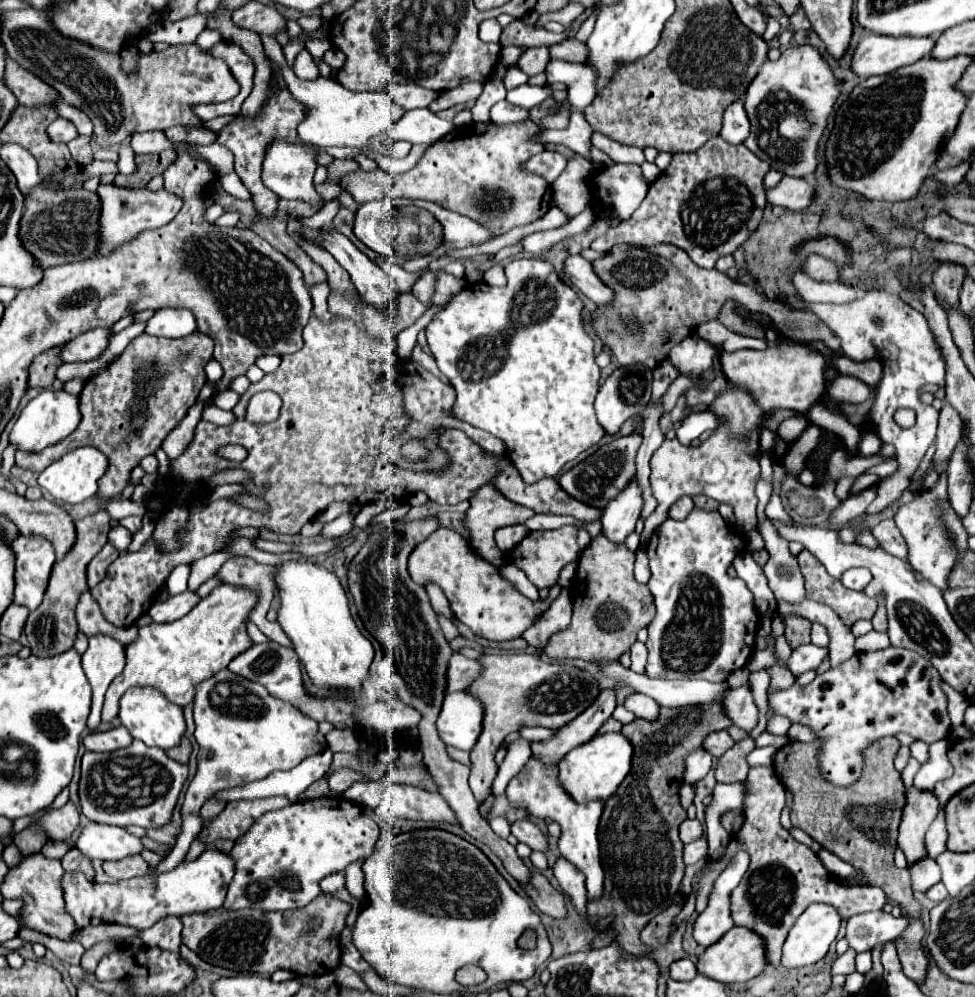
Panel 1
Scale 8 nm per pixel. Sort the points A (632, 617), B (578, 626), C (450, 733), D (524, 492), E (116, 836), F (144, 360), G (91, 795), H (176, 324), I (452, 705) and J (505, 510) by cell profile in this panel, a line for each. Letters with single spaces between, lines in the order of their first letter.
A B
C I
D
E
F
G
H
J

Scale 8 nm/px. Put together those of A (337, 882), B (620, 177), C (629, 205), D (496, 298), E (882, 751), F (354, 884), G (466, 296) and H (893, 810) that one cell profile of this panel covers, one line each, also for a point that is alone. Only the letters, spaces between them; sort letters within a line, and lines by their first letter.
A
B C
D G
E H
F

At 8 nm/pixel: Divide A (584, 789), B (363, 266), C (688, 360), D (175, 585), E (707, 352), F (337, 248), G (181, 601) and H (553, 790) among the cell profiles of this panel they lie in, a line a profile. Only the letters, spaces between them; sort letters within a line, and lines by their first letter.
A
B F
C E
D
G
H

